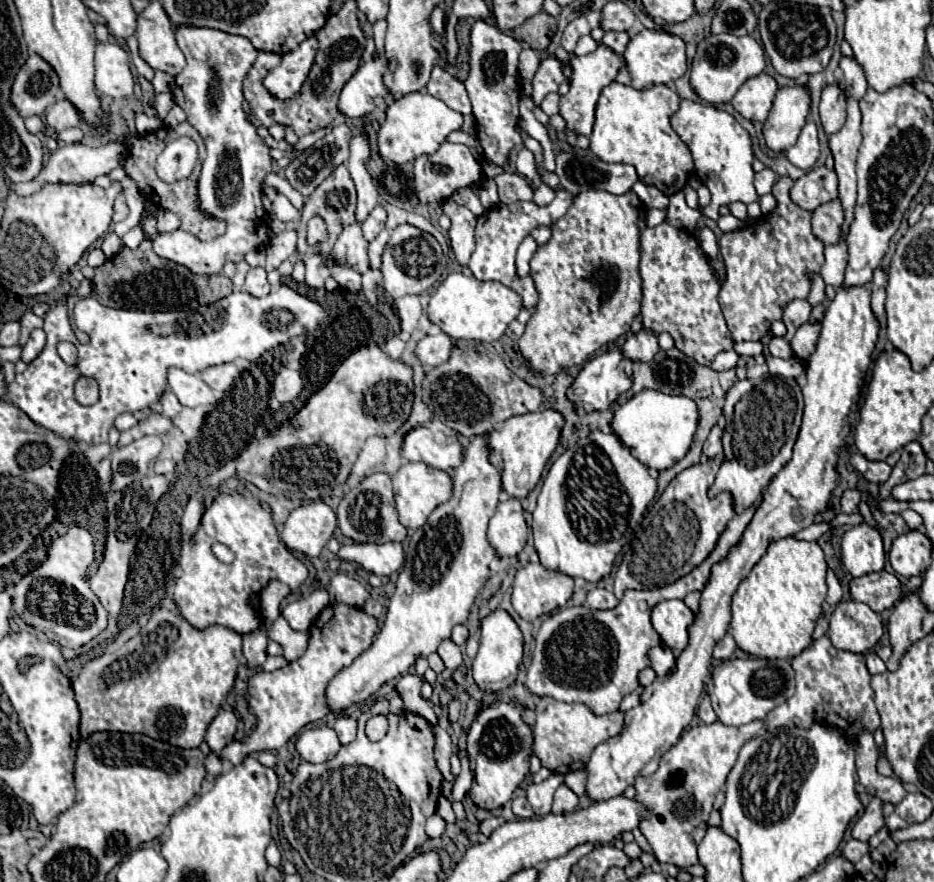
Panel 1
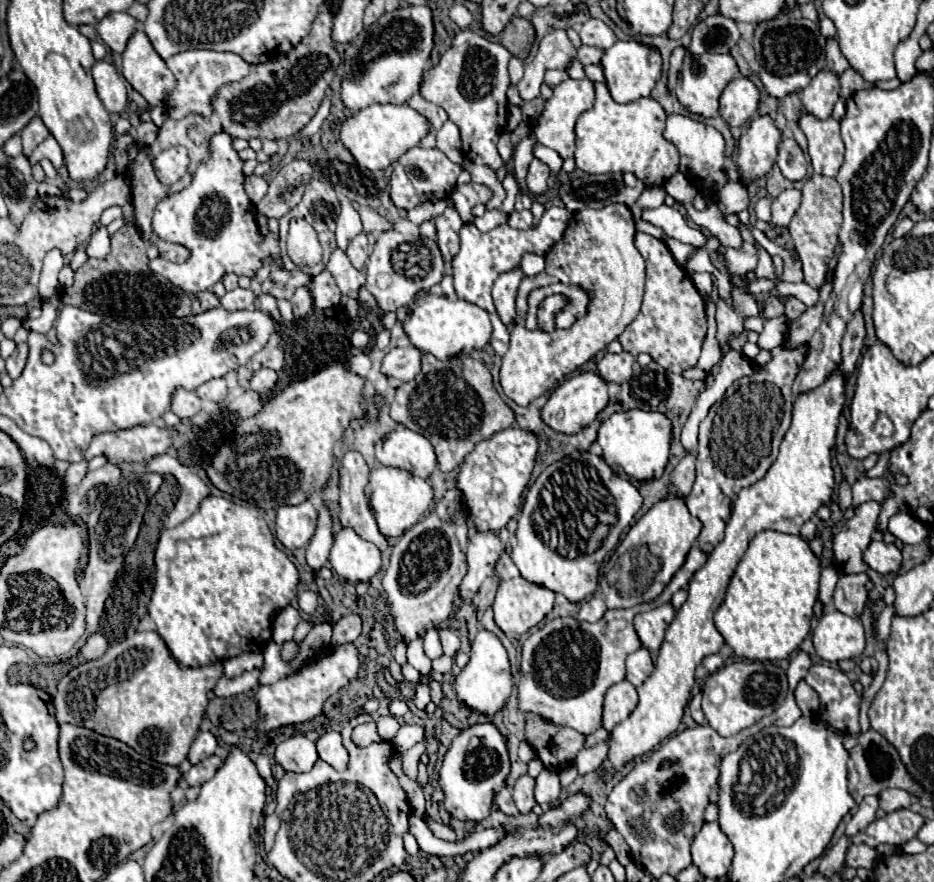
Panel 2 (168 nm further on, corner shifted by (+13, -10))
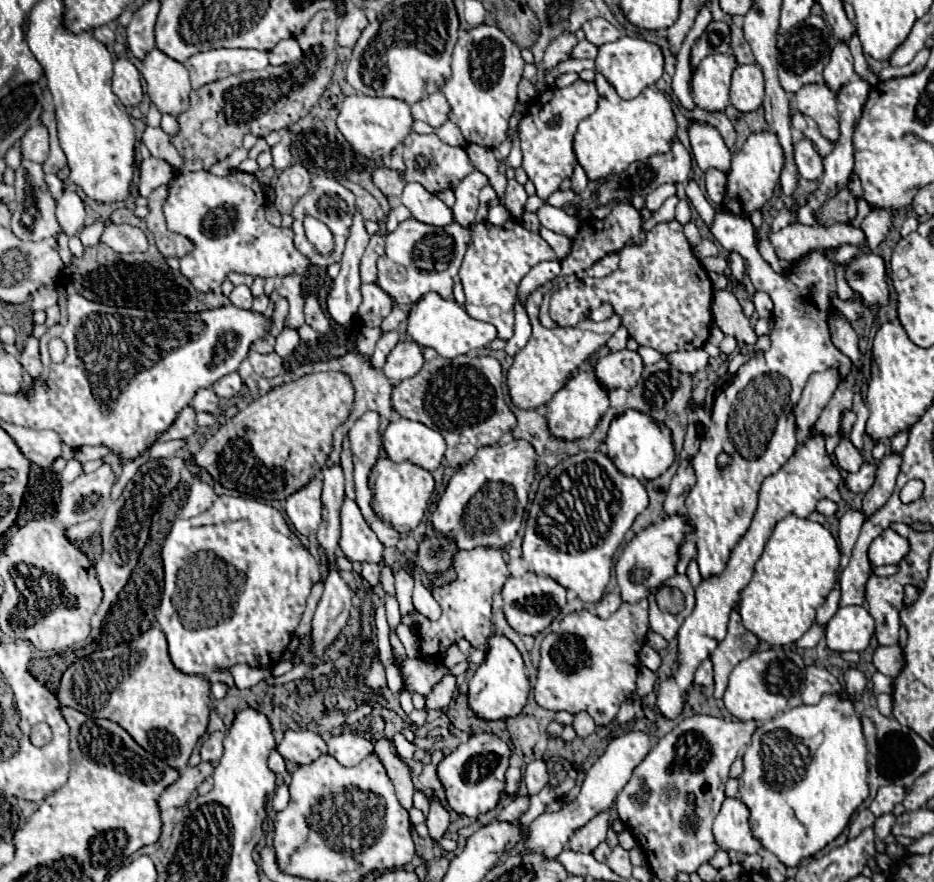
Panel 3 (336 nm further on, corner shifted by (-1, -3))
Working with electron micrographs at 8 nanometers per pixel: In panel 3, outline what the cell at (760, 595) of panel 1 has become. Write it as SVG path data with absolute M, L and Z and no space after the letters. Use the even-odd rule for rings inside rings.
M782 518L766 542L764 554L756 562L752 580L740 592L738 612L742 624L772 646L796 642L814 624L816 608L824 604L836 586L838 566L840 550L828 528L808 518Z

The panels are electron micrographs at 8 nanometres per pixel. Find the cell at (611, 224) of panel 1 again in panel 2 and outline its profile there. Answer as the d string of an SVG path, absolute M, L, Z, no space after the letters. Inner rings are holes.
M608 205L602 209L576 211L564 231L564 237L546 253L546 267L534 277L524 277L516 297L516 325L510 333L510 351L502 357L500 385L504 393L518 405L552 391L564 377L588 363L598 351L606 349L636 319L644 293L644 259L634 247L636 225L626 205ZM552 283L568 283L582 287L590 303L586 315L578 317L570 329L560 331L528 331L524 321L528 313L528 295Z

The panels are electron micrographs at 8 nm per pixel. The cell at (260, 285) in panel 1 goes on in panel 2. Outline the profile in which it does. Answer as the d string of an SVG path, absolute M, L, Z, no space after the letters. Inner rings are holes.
M236 287L232 291L228 291L222 299L220 299L222 307L228 311L238 311L238 309L254 309L256 303L256 295L252 293L252 289L242 289Z

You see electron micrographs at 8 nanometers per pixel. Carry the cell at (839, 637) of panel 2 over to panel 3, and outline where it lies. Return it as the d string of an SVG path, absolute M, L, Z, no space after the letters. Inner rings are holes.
M842 606L828 622L824 638L834 652L862 652L874 636L874 618L864 606Z

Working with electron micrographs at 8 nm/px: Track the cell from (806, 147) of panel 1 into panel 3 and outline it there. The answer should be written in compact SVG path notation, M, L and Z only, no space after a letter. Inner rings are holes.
M802 138L794 146L794 156L796 156L796 166L802 178L806 180L820 180L822 176L822 158L818 156L816 148L812 146L810 140Z

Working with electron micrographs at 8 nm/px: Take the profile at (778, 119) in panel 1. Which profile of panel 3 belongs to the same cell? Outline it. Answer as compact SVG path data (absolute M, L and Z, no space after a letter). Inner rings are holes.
M756 132L756 134L748 136L742 150L736 152L732 158L730 172L726 176L722 208L726 212L742 216L742 218L750 218L752 212L762 210L762 206L772 198L772 192L774 192L774 186L778 184L782 166L784 166L784 154L772 132Z

